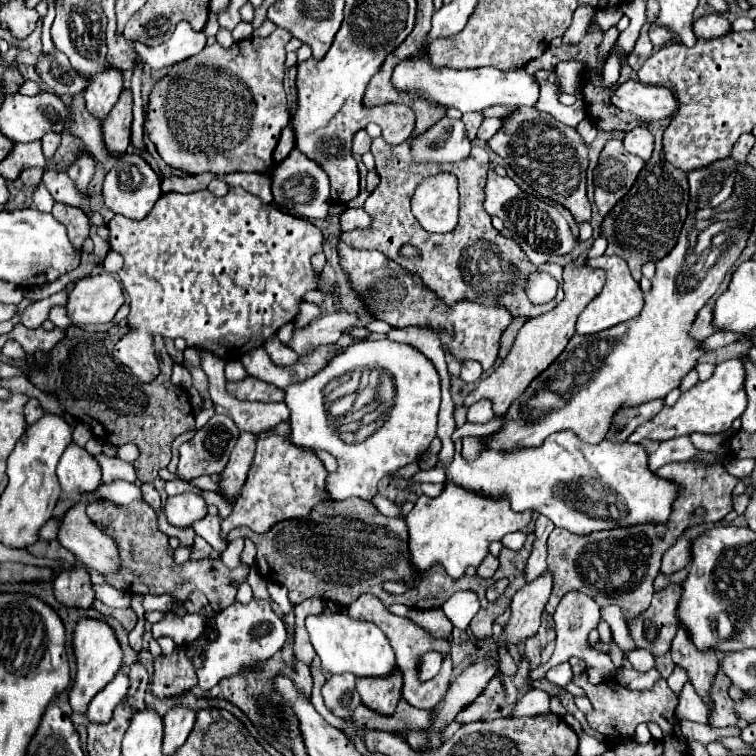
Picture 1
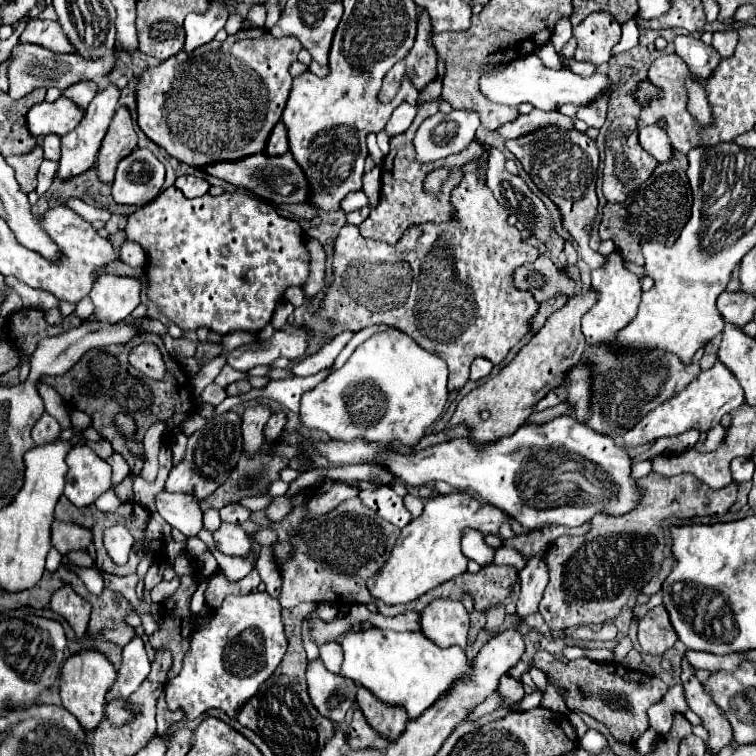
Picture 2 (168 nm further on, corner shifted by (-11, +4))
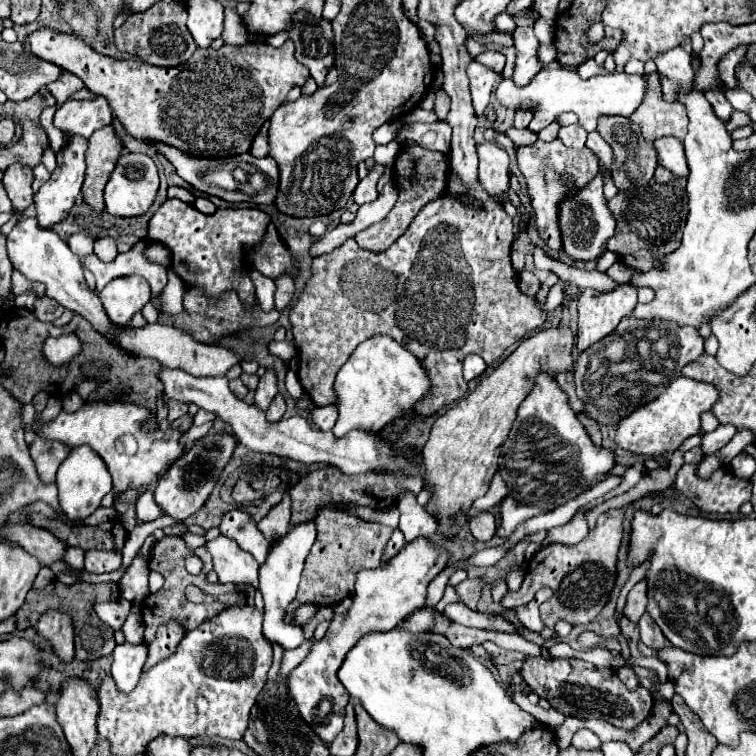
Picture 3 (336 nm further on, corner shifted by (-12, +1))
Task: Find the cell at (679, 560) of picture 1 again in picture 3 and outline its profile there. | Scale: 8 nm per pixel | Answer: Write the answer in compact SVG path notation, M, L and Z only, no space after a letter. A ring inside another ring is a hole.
M642 579L628 593L624 615L632 621L638 621L642 617L642 613L646 611L646 605L648 605L648 585L646 585L646 579Z

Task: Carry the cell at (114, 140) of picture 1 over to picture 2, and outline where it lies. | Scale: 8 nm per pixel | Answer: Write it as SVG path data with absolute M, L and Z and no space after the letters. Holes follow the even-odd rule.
M119 106L115 110L111 126L107 128L107 134L105 134L99 154L97 154L97 162L95 162L97 178L105 184L111 184L119 160L125 158L127 154L131 154L135 150L135 146L137 146L137 134L135 134L129 110Z

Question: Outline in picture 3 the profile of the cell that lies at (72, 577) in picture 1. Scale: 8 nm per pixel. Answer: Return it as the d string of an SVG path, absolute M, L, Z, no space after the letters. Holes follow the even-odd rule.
M58 609L46 611L40 617L36 631L52 643L52 649L62 661L74 659L74 623L68 613L62 613Z

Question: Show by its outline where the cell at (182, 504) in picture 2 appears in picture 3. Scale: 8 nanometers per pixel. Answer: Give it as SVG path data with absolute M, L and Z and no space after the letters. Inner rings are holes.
M148 489L142 493L142 497L136 503L136 515L142 521L154 521L164 515L164 511L160 509L160 505L154 499L154 489Z

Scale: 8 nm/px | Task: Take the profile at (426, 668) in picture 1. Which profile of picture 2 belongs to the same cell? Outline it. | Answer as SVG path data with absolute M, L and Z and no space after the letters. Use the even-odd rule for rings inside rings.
M379 628L349 630L347 634L343 634L341 648L343 648L341 674L345 678L351 678L353 682L361 684L363 688L367 688L375 698L379 698L379 702L405 708L409 720L419 718L429 706L433 706L441 696L445 696L457 682L467 682L471 678L471 664L459 646L439 648L433 642L429 642L427 638L423 638L423 634L419 634L419 632L389 632L389 634L385 634Z

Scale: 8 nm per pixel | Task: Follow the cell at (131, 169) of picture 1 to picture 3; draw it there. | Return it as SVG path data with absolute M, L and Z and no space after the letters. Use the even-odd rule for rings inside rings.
M126 153L118 159L116 169L112 171L110 181L106 185L106 191L104 191L106 211L110 215L120 215L120 217L144 215L154 203L158 187L160 187L160 177L158 177L156 163L144 153Z

